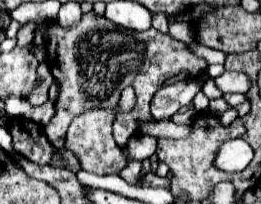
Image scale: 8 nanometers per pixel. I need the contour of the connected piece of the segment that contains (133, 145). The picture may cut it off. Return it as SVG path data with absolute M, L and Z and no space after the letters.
M135 136L127 144L129 156L135 160L147 160L157 152L157 142L159 142L157 136Z

